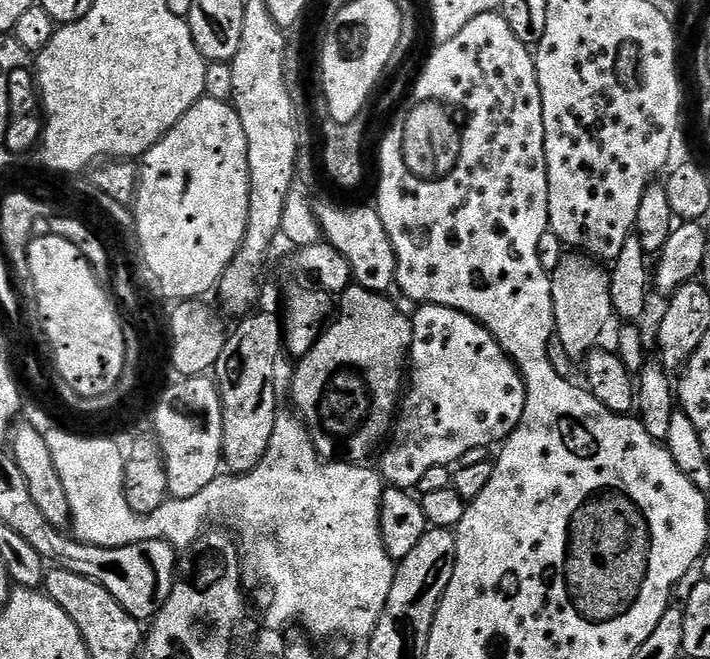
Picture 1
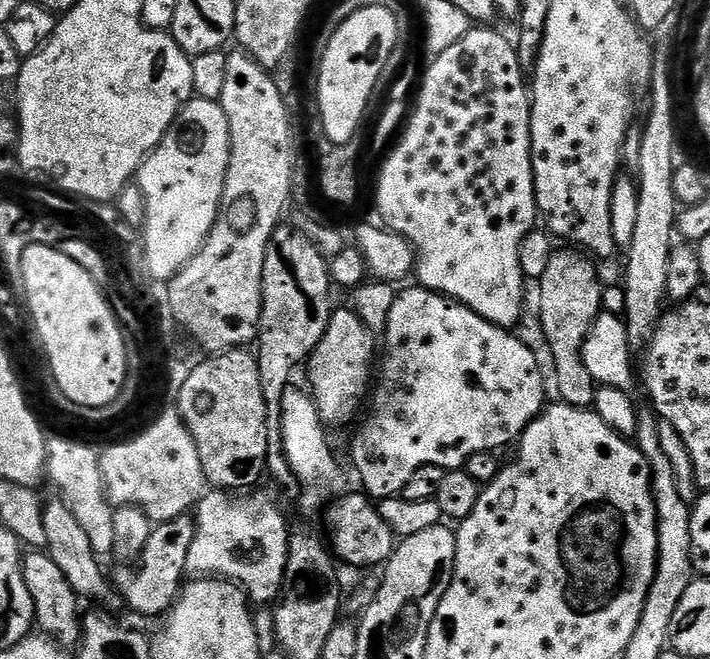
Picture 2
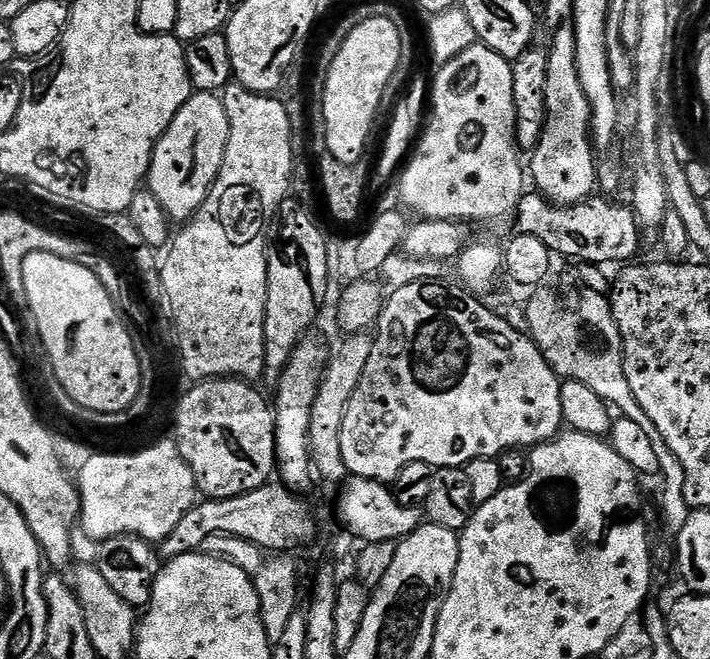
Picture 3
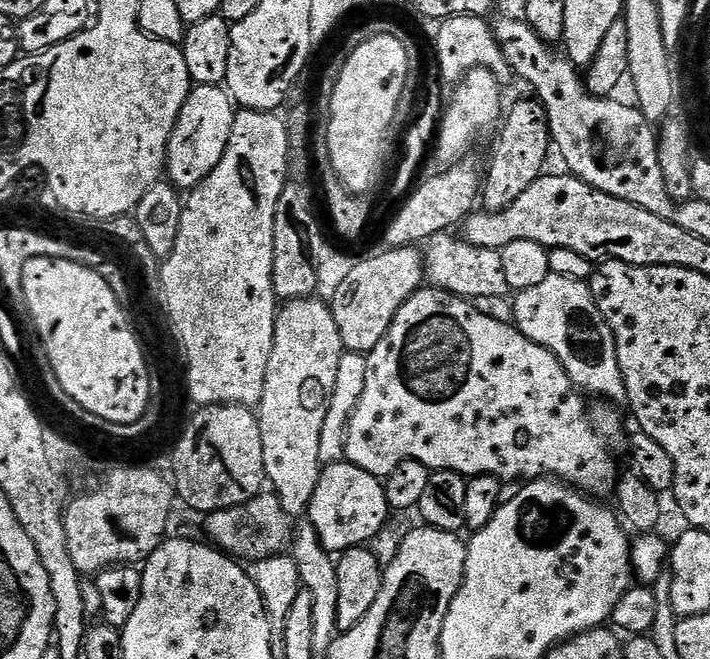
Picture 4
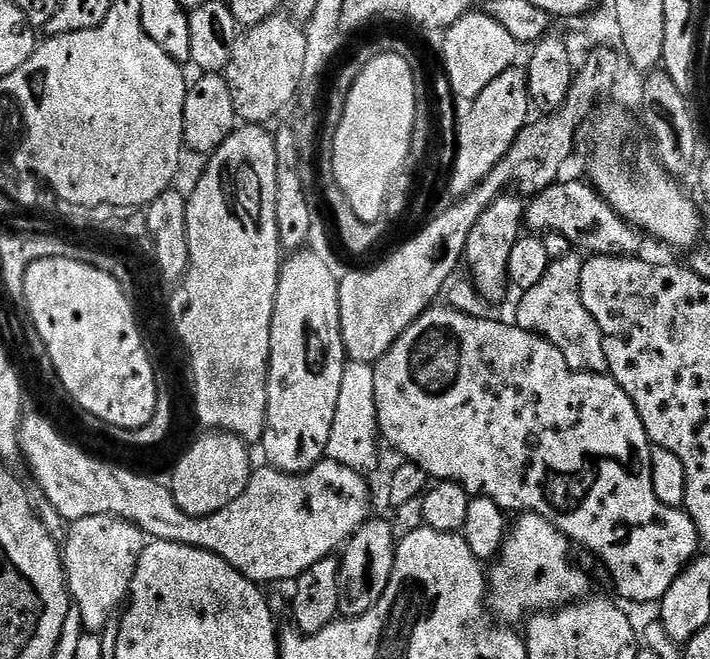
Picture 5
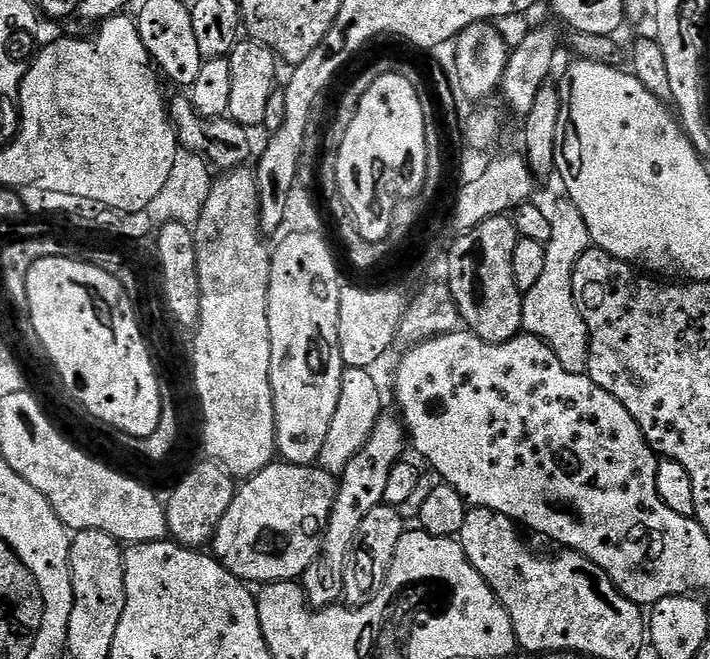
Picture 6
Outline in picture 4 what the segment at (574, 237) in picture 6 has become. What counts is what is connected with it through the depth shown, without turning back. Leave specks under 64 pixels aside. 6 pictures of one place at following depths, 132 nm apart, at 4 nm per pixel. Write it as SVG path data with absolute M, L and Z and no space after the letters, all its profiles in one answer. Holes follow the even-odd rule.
M550 274L538 282L538 286L516 292L512 305L515 327L530 338L530 342L549 348L581 393L593 392L596 398L610 402L627 401L614 334L606 318L602 318L602 310L598 310L592 289L585 281Z

